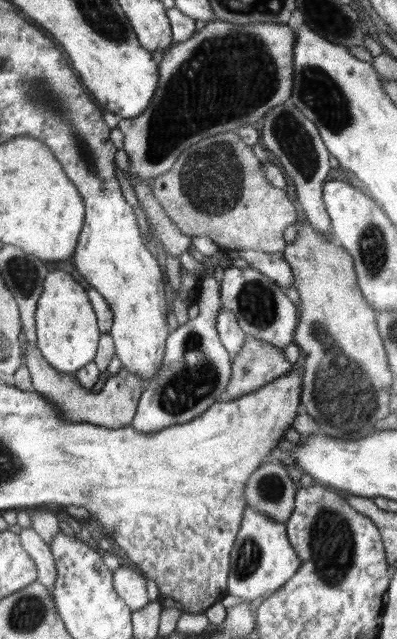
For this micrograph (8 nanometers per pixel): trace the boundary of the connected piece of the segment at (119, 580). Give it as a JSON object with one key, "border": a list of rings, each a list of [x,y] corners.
{"border":[[[120,566],[113,572],[112,578],[114,589],[131,612],[151,603],[146,592],[147,578],[142,572],[133,571],[128,566]]]}

